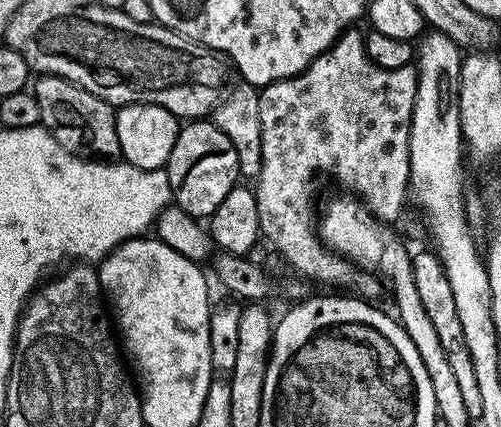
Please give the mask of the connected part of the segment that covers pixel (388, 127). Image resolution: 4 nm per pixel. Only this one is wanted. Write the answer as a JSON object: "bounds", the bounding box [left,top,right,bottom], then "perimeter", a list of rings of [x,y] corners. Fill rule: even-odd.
{"bounds":[255,28,417,300],"perimeter":[[[350,28],[343,34],[337,35],[332,46],[328,46],[311,65],[303,72],[299,72],[290,78],[284,78],[278,82],[273,82],[269,86],[260,87],[259,90],[259,128],[263,136],[263,158],[261,160],[261,170],[257,173],[255,179],[255,193],[257,195],[257,204],[259,206],[259,224],[261,225],[261,238],[264,239],[270,247],[281,253],[281,258],[287,265],[293,269],[294,275],[300,276],[305,280],[314,280],[318,278],[321,282],[330,282],[333,286],[346,286],[346,291],[360,296],[365,300],[377,300],[381,294],[382,279],[376,274],[354,264],[341,255],[332,253],[325,248],[325,243],[321,241],[318,231],[315,229],[315,218],[309,215],[309,205],[313,202],[313,189],[317,186],[317,177],[320,174],[334,174],[343,185],[346,191],[352,192],[369,209],[369,213],[382,224],[393,224],[393,221],[401,214],[405,202],[407,206],[407,195],[409,192],[409,125],[411,116],[415,108],[415,88],[417,87],[417,67],[410,64],[403,68],[388,70],[379,68],[367,56],[365,51],[365,40],[362,31],[357,28]]]}

